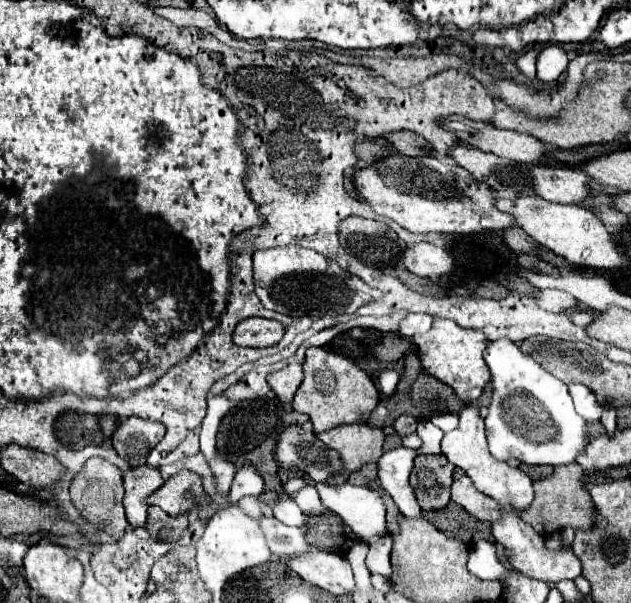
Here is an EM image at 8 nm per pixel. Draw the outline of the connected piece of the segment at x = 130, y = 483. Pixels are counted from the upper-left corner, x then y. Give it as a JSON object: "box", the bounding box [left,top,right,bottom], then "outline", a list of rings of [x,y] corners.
{"box":[123,466,163,528],"outline":[[[137,466],[131,468],[129,472],[125,472],[123,478],[123,486],[125,486],[125,498],[123,498],[123,506],[125,506],[125,516],[127,522],[133,528],[145,528],[147,524],[147,498],[161,488],[163,478],[159,474],[159,470],[149,468],[149,466]]]}

